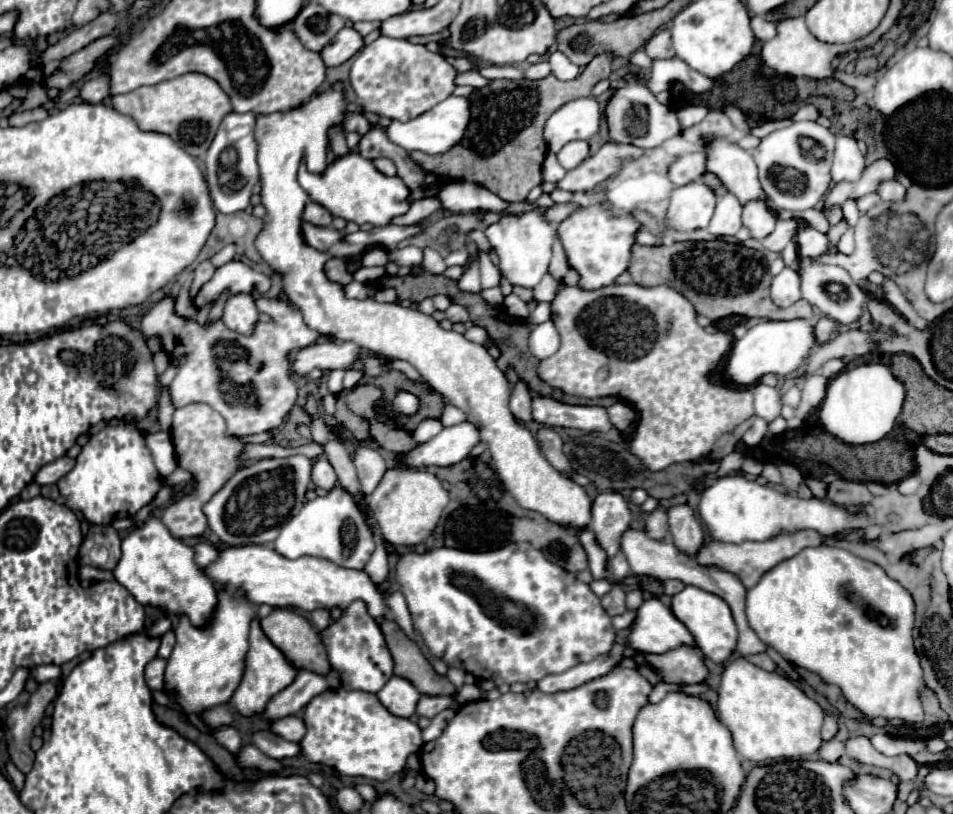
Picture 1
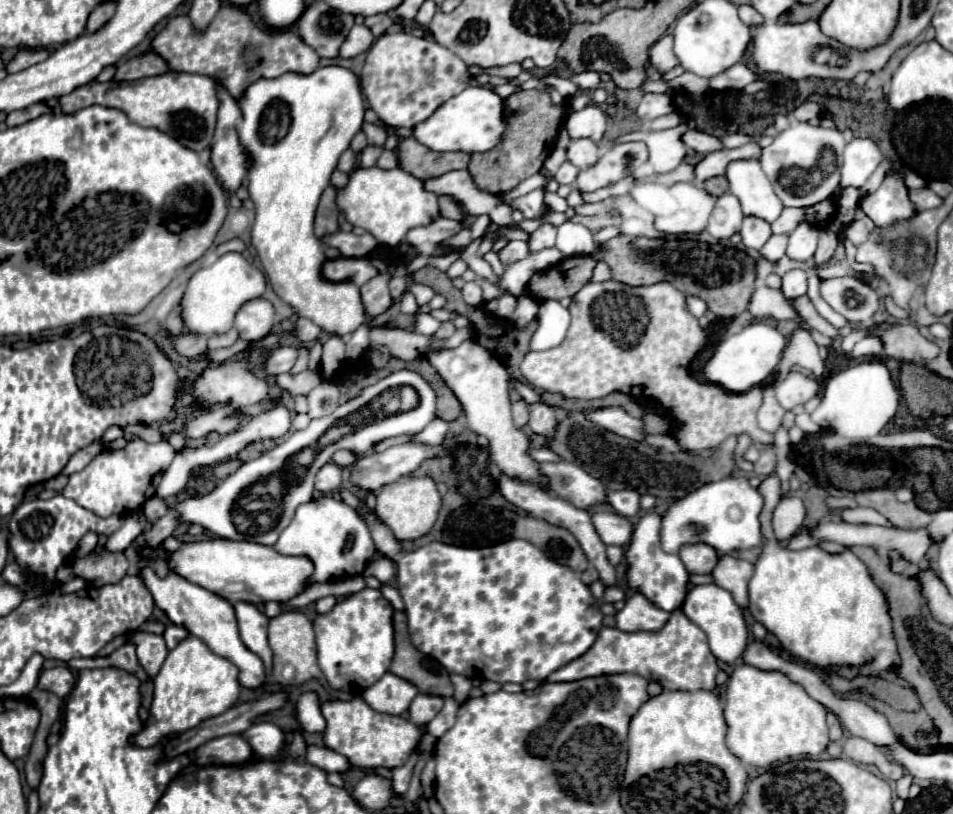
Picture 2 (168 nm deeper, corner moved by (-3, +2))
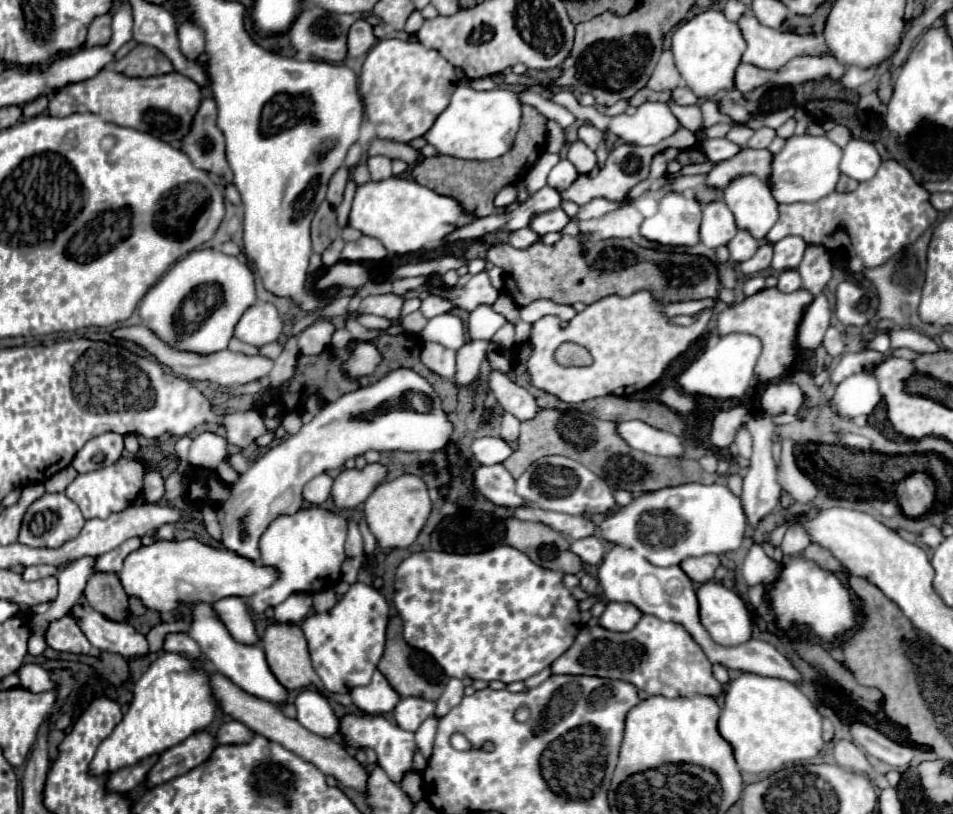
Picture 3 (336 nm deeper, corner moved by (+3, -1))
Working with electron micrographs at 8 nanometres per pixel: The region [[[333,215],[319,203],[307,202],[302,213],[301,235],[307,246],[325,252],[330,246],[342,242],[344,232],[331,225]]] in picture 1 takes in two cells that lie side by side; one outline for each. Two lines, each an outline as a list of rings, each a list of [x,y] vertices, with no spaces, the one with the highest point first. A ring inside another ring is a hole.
[[[307,202],[302,213],[302,220],[320,227],[328,227],[331,225],[333,218],[333,215],[327,209],[323,208],[323,205],[314,202]]]
[[[302,220],[301,235],[303,235],[303,241],[307,246],[325,252],[333,244],[342,242],[344,232],[337,231],[332,225],[320,227]]]

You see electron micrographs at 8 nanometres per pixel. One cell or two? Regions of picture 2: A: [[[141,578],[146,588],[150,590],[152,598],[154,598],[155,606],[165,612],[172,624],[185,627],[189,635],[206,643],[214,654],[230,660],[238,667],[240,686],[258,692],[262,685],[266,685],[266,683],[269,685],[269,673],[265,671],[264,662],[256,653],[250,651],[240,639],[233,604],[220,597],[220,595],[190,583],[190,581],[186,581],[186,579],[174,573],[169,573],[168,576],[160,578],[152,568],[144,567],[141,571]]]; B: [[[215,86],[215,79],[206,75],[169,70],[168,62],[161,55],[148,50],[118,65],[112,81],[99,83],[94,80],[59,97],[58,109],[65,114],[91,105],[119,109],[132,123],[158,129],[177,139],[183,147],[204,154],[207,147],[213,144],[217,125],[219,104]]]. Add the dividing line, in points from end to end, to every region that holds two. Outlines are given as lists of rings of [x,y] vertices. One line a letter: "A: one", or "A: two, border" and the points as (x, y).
A: one
B: two, border (168, 71), (161, 74), (143, 76), (131, 81), (113, 80)

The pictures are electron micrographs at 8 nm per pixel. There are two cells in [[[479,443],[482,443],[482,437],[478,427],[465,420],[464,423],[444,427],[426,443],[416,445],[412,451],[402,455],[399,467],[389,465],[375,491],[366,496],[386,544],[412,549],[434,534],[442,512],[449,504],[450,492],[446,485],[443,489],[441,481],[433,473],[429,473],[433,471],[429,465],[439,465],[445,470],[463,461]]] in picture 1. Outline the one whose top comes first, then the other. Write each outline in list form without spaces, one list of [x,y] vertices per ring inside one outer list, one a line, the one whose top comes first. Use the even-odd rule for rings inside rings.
[[[465,420],[464,423],[459,423],[452,427],[444,427],[439,434],[429,439],[426,443],[416,445],[412,451],[402,455],[402,463],[414,469],[431,469],[433,467],[429,465],[439,465],[439,467],[444,467],[443,470],[445,470],[447,467],[463,461],[479,443],[482,443],[482,437],[478,427]]]
[[[399,462],[399,467],[393,467],[391,464],[375,491],[366,496],[386,544],[402,545],[412,549],[423,544],[430,535],[434,534],[442,512],[449,504],[450,492],[446,485],[443,489],[441,481],[433,473],[429,473],[432,471],[426,468],[414,469],[402,462]]]

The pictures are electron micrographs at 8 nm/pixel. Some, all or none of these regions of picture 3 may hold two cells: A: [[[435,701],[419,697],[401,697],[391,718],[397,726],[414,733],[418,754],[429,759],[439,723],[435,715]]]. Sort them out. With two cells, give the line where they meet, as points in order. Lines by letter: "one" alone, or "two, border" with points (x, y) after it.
A: two, border (434, 715), (430, 715), (417, 728), (415, 733)

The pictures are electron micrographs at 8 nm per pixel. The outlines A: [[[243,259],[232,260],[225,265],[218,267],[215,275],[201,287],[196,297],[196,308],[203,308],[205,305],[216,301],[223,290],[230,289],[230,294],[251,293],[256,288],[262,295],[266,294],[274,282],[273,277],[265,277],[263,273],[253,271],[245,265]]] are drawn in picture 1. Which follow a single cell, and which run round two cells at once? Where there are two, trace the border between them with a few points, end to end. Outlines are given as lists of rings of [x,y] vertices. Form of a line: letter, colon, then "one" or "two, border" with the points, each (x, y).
A: one

